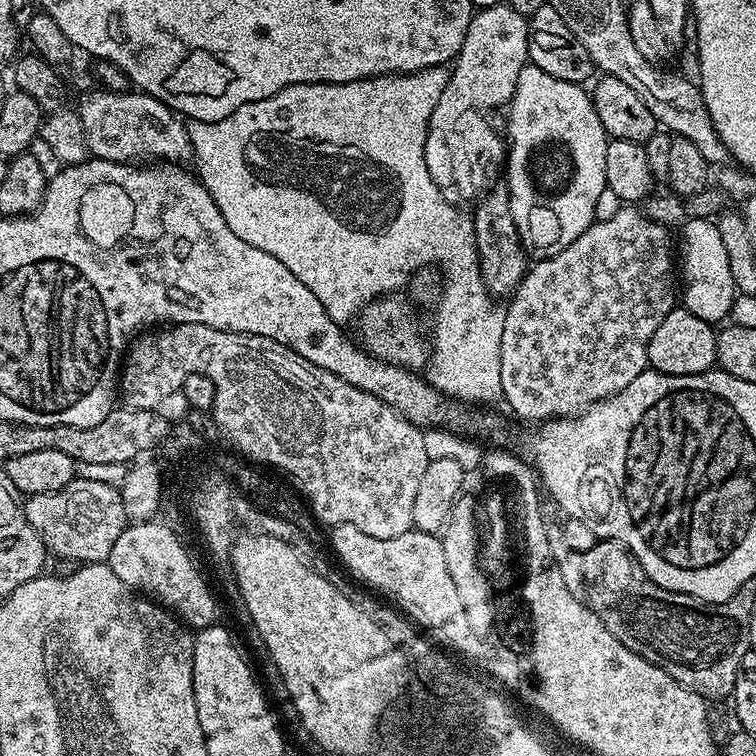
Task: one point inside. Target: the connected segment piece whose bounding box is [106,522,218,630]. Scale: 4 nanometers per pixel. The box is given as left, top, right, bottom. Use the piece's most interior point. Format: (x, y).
(151, 560)

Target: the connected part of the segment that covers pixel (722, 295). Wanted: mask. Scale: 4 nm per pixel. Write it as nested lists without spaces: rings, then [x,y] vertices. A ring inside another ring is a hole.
[[[686,219],[680,230],[678,256],[679,259],[680,256],[684,259],[682,306],[690,310],[694,318],[702,318],[702,322],[713,326],[719,325],[731,317],[732,307],[738,295],[734,274],[730,270],[730,258],[726,254],[726,242],[722,242],[722,234],[718,234],[718,226],[711,219]]]

